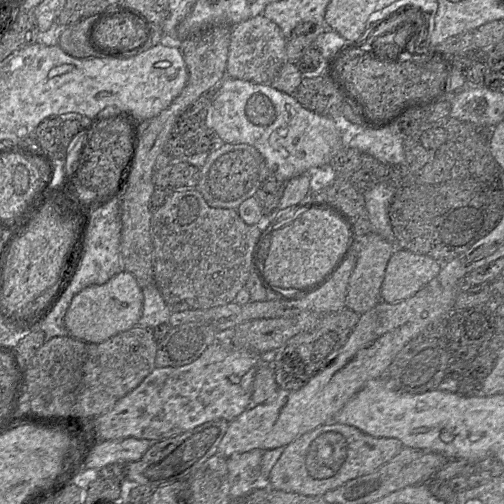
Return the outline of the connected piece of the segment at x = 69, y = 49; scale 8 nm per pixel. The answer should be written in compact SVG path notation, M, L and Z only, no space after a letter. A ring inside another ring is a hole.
M89 16L66 27L60 35L58 45L66 53L76 58L92 58L99 55L87 41L87 33L93 18L94 16Z

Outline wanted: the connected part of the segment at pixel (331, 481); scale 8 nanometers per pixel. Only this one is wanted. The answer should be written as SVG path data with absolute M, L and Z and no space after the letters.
M328 422L285 446L271 469L266 485L275 490L322 497L352 479L377 470L403 448L399 439L373 437L354 426Z

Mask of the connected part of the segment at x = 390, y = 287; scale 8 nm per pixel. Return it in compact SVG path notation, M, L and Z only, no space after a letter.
M395 249L386 267L381 301L395 304L409 299L436 279L441 268L429 256Z

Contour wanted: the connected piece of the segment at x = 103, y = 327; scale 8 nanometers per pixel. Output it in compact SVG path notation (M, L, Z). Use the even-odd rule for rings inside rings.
M122 271L102 285L91 285L76 294L64 317L69 336L88 343L102 343L139 324L144 296L137 279Z

